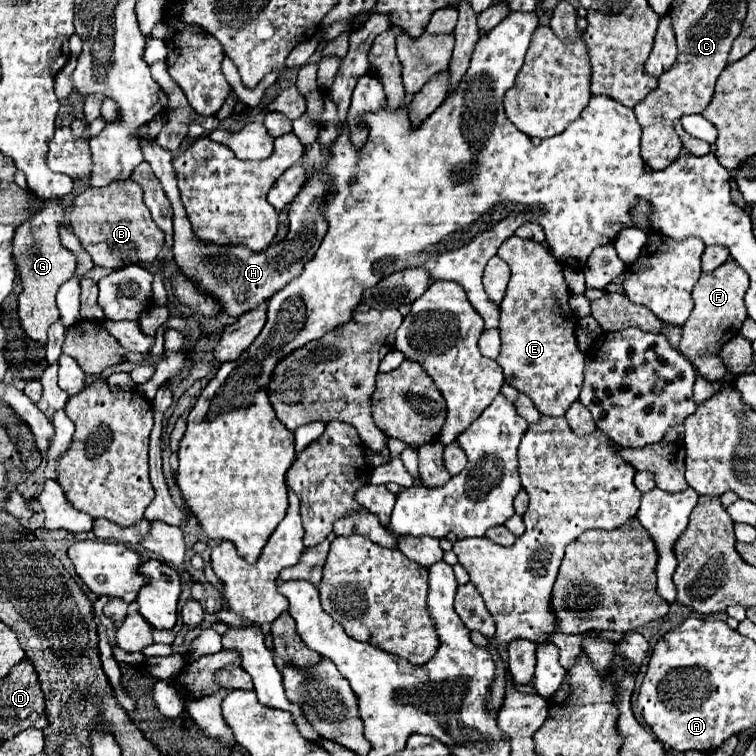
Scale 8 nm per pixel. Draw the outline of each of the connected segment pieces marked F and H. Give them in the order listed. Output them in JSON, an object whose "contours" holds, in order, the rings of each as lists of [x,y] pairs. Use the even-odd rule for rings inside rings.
{"contours":[[[[721,245],[705,247],[703,257],[701,257],[703,275],[699,277],[697,285],[693,287],[695,307],[693,307],[693,313],[687,319],[687,323],[681,327],[681,341],[677,347],[681,351],[681,355],[691,361],[697,375],[711,383],[721,381],[727,375],[727,367],[723,365],[723,359],[719,357],[719,349],[727,341],[731,341],[733,337],[739,335],[741,325],[747,319],[743,295],[749,289],[749,275],[735,261],[731,261],[731,259],[727,261],[727,259],[729,259],[729,251],[725,247],[721,247]],[[707,271],[713,271],[713,273],[707,273]]],[[[143,125],[137,131],[141,151],[147,163],[151,163],[155,177],[161,181],[171,205],[173,205],[173,225],[175,225],[175,243],[173,243],[173,253],[179,269],[201,289],[211,293],[213,297],[219,299],[223,305],[223,311],[231,317],[239,317],[247,313],[249,309],[257,307],[259,303],[271,299],[279,289],[283,289],[291,279],[295,279],[307,261],[313,259],[317,253],[325,233],[327,233],[327,219],[323,217],[323,201],[325,197],[333,191],[333,179],[325,171],[315,171],[309,181],[303,185],[299,195],[293,199],[295,203],[289,205],[289,233],[287,239],[267,247],[261,253],[251,253],[251,249],[243,245],[233,245],[233,247],[223,247],[223,245],[203,245],[203,241],[197,241],[193,235],[193,229],[187,221],[185,207],[181,205],[179,199],[179,189],[177,189],[177,179],[175,171],[171,165],[173,155],[159,147],[155,141],[145,141],[147,137],[147,125]]]]}

